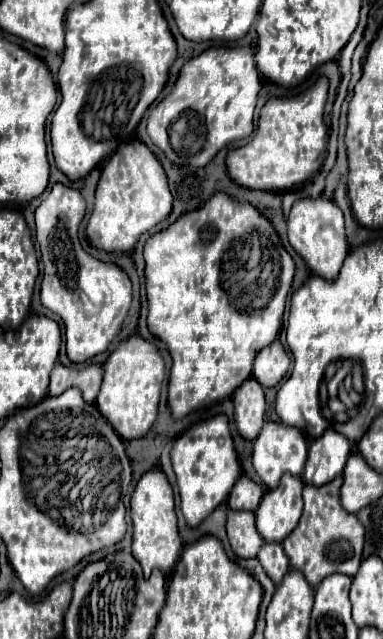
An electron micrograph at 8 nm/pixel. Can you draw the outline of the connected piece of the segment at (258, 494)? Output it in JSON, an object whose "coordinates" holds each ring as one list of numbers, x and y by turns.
{"coordinates":[[242,475,236,481,234,489,230,491,226,505,232,511,256,511,262,497,264,497,264,489,258,483,254,483,252,479,248,479,246,475]]}

